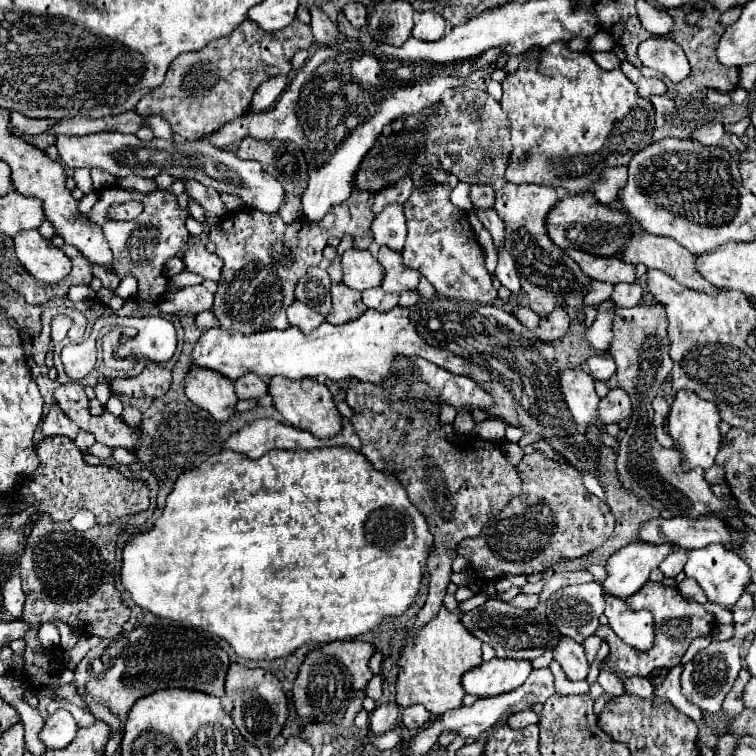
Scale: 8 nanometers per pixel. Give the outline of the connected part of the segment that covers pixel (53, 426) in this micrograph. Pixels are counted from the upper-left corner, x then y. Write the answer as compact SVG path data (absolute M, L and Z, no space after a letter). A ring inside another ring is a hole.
M51 407L51 411L47 413L47 417L41 423L41 435L43 437L55 437L55 435L77 435L79 427L75 427L71 423L71 419L67 419L67 415L63 411L55 407Z

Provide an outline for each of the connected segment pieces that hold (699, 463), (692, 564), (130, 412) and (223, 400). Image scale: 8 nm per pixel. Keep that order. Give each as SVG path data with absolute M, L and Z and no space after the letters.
M677 393L669 417L667 417L667 431L671 439L675 441L675 449L681 453L681 469L691 471L695 467L709 469L715 461L715 455L719 451L719 441L721 441L721 431L719 431L719 413L715 409L715 403L705 401L697 397L695 393Z
M707 545L703 549L691 549L683 571L687 577L693 577L701 585L701 589L705 591L711 603L721 605L721 607L733 607L735 601L743 595L745 587L751 583L749 565L725 545Z
M125 407L120 417L129 426L137 427L141 423L142 414L134 407Z
M193 365L185 379L185 395L195 405L209 411L211 417L219 423L225 423L233 415L237 415L235 405L239 399L235 395L235 387L221 373L209 369L197 369Z

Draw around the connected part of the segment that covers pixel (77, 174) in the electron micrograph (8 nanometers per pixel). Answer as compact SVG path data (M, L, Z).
M75 169L73 179L77 183L77 187L87 195L93 191L93 183L91 183L90 169Z

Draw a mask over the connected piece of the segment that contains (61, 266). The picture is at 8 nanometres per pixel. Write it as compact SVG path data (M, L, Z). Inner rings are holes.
M23 231L15 235L15 251L23 267L43 283L59 283L71 271L69 257L53 247L53 243L41 237L37 231Z

